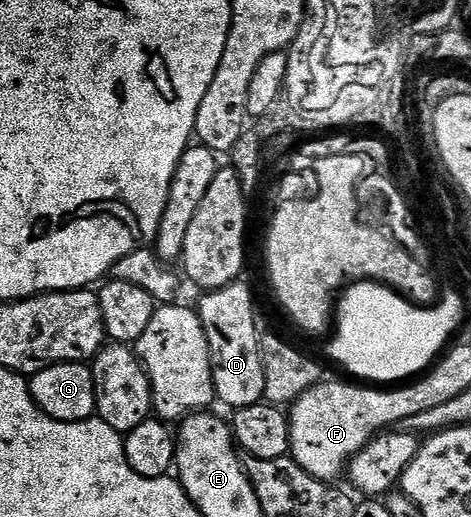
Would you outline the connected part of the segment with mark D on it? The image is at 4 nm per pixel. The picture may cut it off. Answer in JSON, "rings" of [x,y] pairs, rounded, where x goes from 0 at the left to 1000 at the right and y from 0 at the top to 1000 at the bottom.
{"rings":[[[501,542],[467,561],[433,567],[420,588],[423,617],[444,658],[456,768],[469,779],[510,793],[561,776],[563,712],[550,671],[552,625],[541,625],[541,576],[516,542]]]}

